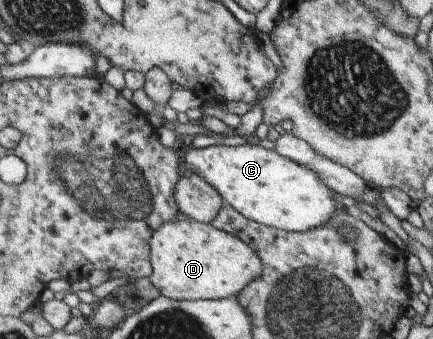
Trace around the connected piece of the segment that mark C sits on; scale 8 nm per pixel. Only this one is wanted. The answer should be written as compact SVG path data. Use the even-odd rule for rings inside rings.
M218 145L195 148L185 153L187 171L198 173L242 215L287 232L310 231L330 221L336 209L342 209L333 198L334 191L300 163L257 145Z

